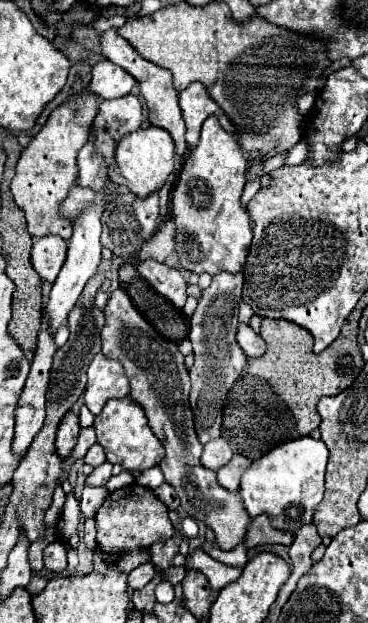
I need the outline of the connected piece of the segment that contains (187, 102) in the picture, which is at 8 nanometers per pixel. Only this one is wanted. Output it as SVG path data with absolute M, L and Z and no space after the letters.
M191 83L187 89L183 89L179 93L179 105L181 105L181 111L183 111L183 119L185 119L185 125L187 125L187 145L193 149L199 141L199 129L201 129L201 123L209 117L209 115L215 115L219 119L223 119L223 125L227 131L231 131L231 135L237 135L235 131L235 125L231 123L231 119L223 113L223 109L209 97L207 89L203 89L203 85L199 83Z

